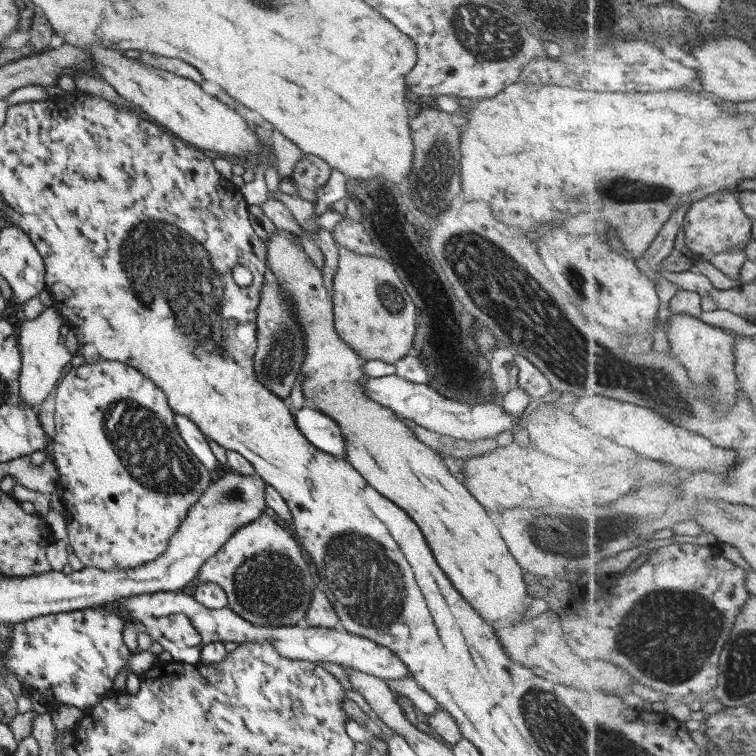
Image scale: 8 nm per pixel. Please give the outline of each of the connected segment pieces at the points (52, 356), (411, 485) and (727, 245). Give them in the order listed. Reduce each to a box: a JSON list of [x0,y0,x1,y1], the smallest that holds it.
[[18,306,73,406],[265,229,528,625],[683,190,754,258]]

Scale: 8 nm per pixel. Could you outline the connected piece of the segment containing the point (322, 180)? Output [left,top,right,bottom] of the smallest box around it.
[291,154,332,207]

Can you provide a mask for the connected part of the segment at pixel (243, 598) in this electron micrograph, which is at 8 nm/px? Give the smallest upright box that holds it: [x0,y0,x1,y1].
[197,511,319,628]

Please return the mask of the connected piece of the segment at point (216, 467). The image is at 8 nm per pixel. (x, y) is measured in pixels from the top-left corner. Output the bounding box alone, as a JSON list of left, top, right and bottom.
[174,414,225,473]

